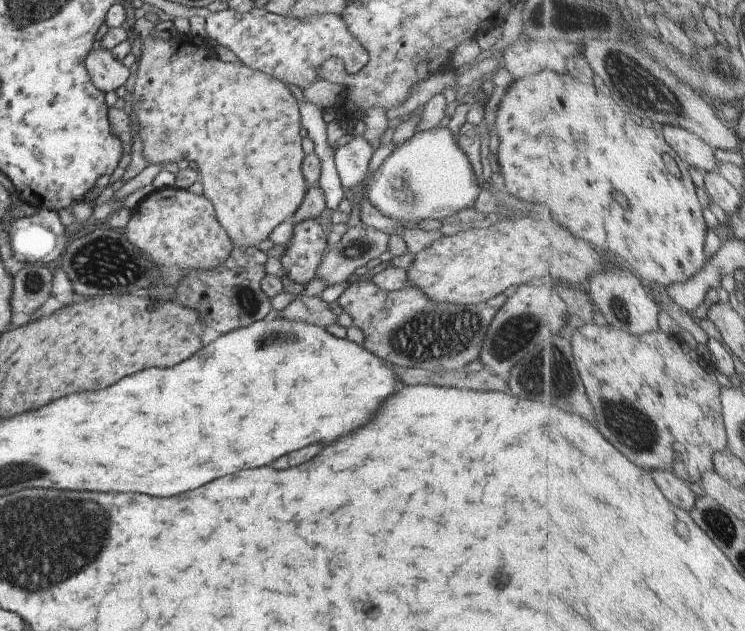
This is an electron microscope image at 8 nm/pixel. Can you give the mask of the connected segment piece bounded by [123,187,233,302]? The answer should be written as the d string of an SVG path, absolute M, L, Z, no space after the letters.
M160 188L136 204L123 228L124 235L158 268L160 276L147 291L155 301L173 301L174 288L189 269L213 269L233 248L231 239L218 223L212 204L204 195L181 189Z

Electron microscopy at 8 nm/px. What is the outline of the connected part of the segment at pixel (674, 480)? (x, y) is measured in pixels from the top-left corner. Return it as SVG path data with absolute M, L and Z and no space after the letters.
M653 470L655 482L659 482L659 488L675 506L683 506L683 510L693 510L700 497L691 490L691 482L683 478L679 473L672 473L666 470Z

